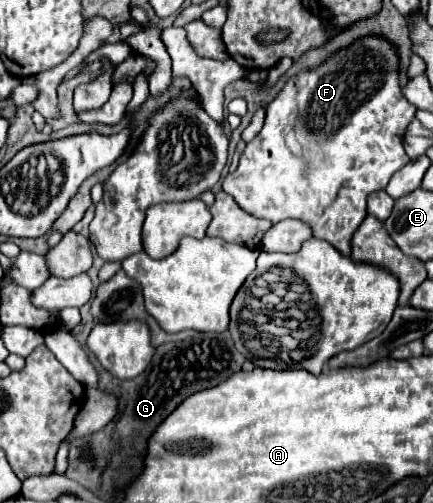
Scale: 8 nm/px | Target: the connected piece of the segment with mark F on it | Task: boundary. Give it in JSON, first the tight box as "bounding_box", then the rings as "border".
{"bounding_box":[224,34,416,256],"border":[[[366,34],[330,54],[320,66],[300,70],[268,104],[264,128],[246,144],[236,172],[224,178],[224,192],[232,194],[244,212],[266,218],[272,224],[284,218],[308,222],[316,238],[330,242],[338,252],[350,256],[352,236],[366,218],[366,198],[372,192],[384,190],[392,174],[410,162],[402,138],[408,124],[416,118],[416,106],[404,98],[398,76],[398,48],[382,34]]]}

